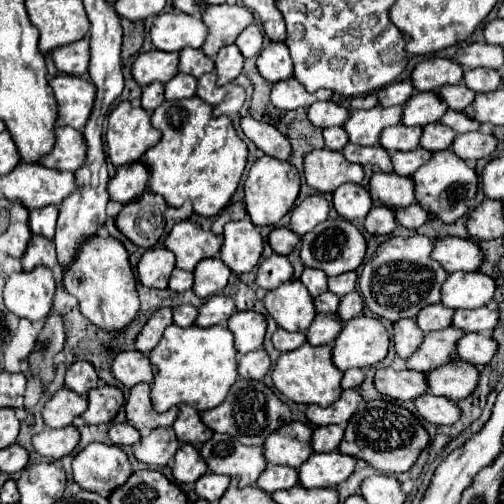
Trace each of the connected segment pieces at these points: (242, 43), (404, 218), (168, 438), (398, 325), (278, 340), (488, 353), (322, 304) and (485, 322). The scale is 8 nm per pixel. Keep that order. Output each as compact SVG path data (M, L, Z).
M250 24L248 28L242 30L242 34L234 42L244 58L252 58L262 50L262 32L256 24Z
M410 204L406 208L398 208L394 210L396 222L404 228L420 228L426 220L428 220L428 212L420 206L420 204Z
M154 428L148 432L148 436L142 436L132 448L138 462L160 468L174 458L178 450L178 438L174 436L172 428Z
M398 320L394 322L394 346L398 356L408 358L410 352L414 352L414 348L418 348L418 344L422 342L424 332L418 328L416 320Z
M278 328L272 336L272 344L278 352L290 352L300 348L306 342L306 336L302 332L286 332L282 328Z
M464 334L456 342L456 352L460 360L470 362L474 366L488 364L496 354L496 350L498 350L498 344L490 336L482 336L482 334Z
M322 292L318 298L314 298L314 308L324 314L336 314L338 304L340 304L340 298L334 296L332 292Z
M488 306L476 310L456 310L452 324L464 332L490 334L498 324L498 310L490 310Z

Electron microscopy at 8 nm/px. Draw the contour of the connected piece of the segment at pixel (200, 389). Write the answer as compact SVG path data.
M170 324L164 330L162 340L150 352L150 364L156 370L150 402L156 412L166 412L168 408L184 402L198 412L210 410L226 398L230 386L238 380L236 372L238 352L234 348L234 336L226 326L180 328Z

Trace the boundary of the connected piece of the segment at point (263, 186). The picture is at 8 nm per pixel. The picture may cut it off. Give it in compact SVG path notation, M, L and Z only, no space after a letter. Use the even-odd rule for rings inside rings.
M266 154L258 158L252 164L248 178L244 182L244 204L246 204L246 212L252 224L258 228L268 226L268 224L276 226L280 218L294 206L298 190L300 190L300 176L298 176L298 170L290 162L282 162Z

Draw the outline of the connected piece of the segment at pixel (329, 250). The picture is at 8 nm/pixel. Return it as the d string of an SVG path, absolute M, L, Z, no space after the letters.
M344 218L326 220L326 222L318 224L318 228L308 232L306 236L302 236L300 258L302 258L304 266L324 270L326 276L338 276L342 272L356 270L364 260L364 254L366 254L366 240L364 240L362 232Z

